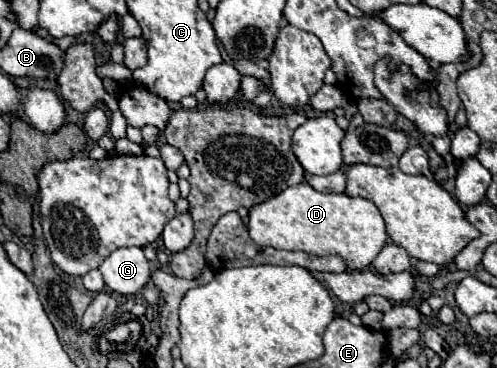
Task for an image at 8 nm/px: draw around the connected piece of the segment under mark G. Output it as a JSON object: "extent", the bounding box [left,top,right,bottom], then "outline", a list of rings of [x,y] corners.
{"extent":[99,248,151,294],"outline":[[[119,248],[99,266],[107,288],[119,294],[139,292],[151,278],[149,260],[141,248]]]}

